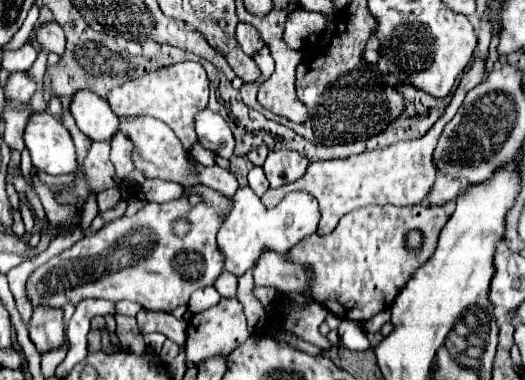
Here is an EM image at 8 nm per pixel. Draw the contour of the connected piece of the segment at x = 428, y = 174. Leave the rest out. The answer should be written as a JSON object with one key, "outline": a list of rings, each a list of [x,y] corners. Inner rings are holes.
{"outline":[[[475,56],[471,68],[463,74],[455,96],[451,100],[451,104],[445,110],[445,116],[441,120],[435,122],[433,130],[429,130],[429,134],[425,134],[419,140],[413,142],[397,142],[397,146],[389,146],[385,150],[373,150],[369,154],[359,154],[353,158],[345,158],[345,160],[323,160],[323,162],[313,162],[309,164],[307,172],[303,178],[299,178],[297,182],[291,182],[287,186],[277,189],[269,188],[261,197],[263,204],[269,209],[275,207],[286,195],[287,192],[295,192],[295,190],[303,190],[309,192],[317,198],[319,202],[319,210],[321,210],[321,220],[319,220],[319,228],[317,234],[331,234],[337,226],[337,222],[351,210],[357,210],[361,206],[369,206],[369,204],[393,204],[393,206],[409,206],[409,204],[419,204],[423,198],[427,198],[435,178],[437,178],[437,168],[433,162],[433,152],[437,146],[437,140],[445,128],[445,124],[457,114],[465,94],[479,86],[485,78],[485,58]]]}

